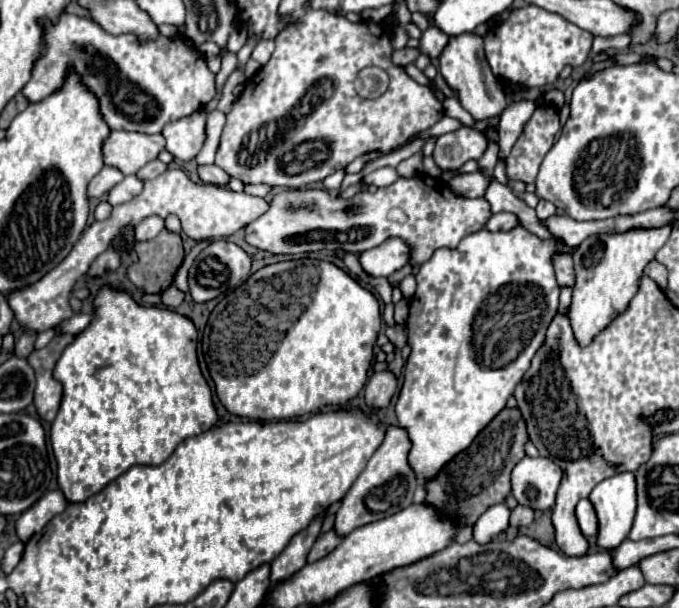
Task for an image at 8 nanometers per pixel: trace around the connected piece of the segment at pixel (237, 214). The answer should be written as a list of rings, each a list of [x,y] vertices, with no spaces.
[[[166,170],[160,176],[156,176],[154,180],[144,182],[144,190],[134,200],[114,206],[110,218],[88,226],[82,232],[80,240],[74,244],[72,252],[56,268],[52,268],[36,284],[32,284],[20,292],[12,292],[8,296],[8,304],[14,310],[16,320],[22,326],[26,326],[28,330],[42,332],[46,328],[54,328],[62,320],[72,316],[68,298],[70,298],[70,292],[72,292],[76,280],[88,272],[88,268],[96,260],[96,256],[106,252],[112,246],[112,242],[122,238],[126,228],[130,228],[130,226],[136,228],[142,220],[146,220],[150,216],[168,218],[170,214],[174,214],[180,218],[182,232],[186,236],[190,236],[196,242],[202,242],[202,240],[212,242],[212,240],[222,240],[222,238],[232,236],[240,228],[244,228],[246,224],[256,220],[260,214],[264,214],[266,208],[268,208],[268,202],[264,198],[248,196],[244,192],[234,192],[226,186],[196,184],[182,170]]]

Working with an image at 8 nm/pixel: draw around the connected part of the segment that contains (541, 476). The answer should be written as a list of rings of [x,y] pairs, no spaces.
[[[524,456],[512,470],[512,494],[518,504],[548,510],[554,506],[560,478],[562,470],[550,458]]]

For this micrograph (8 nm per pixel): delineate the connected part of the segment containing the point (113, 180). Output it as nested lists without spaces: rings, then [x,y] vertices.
[[[104,166],[104,168],[92,178],[92,182],[88,184],[88,196],[100,198],[100,196],[106,194],[110,188],[114,188],[122,178],[124,178],[124,174],[122,174],[118,168]]]

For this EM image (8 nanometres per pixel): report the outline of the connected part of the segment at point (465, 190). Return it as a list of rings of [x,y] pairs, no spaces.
[[[454,172],[452,178],[448,180],[448,186],[450,186],[450,190],[452,190],[456,196],[480,198],[480,196],[484,196],[484,192],[486,192],[488,178],[482,176],[480,172],[472,172],[472,174]]]

